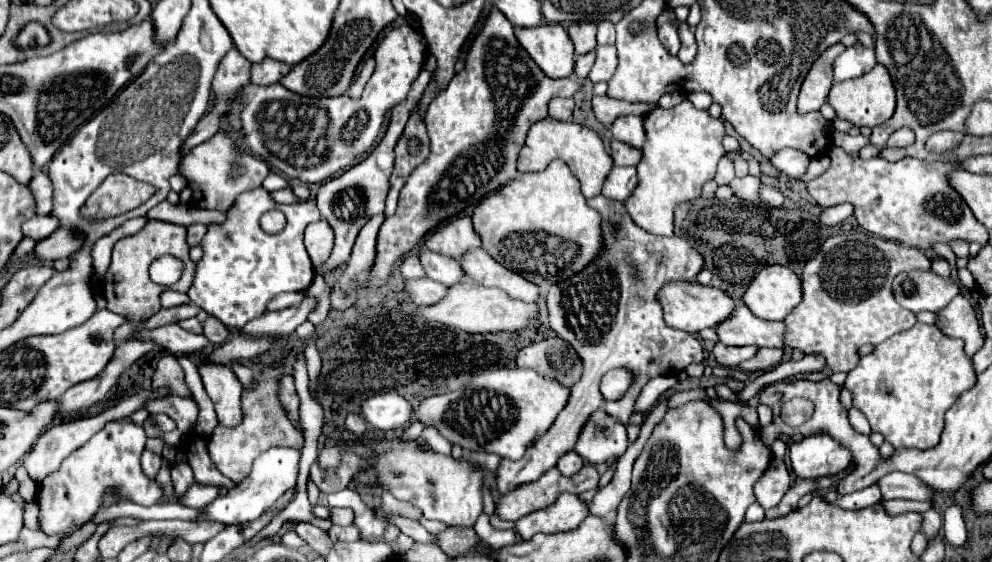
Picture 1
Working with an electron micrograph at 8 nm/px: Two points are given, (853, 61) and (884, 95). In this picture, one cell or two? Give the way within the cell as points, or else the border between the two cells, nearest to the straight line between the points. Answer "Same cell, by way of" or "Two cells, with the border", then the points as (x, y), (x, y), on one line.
Two cells, with the border (833, 82), (841, 83), (842, 81), (848, 81), (848, 79), (857, 79), (871, 71), (877, 64)

